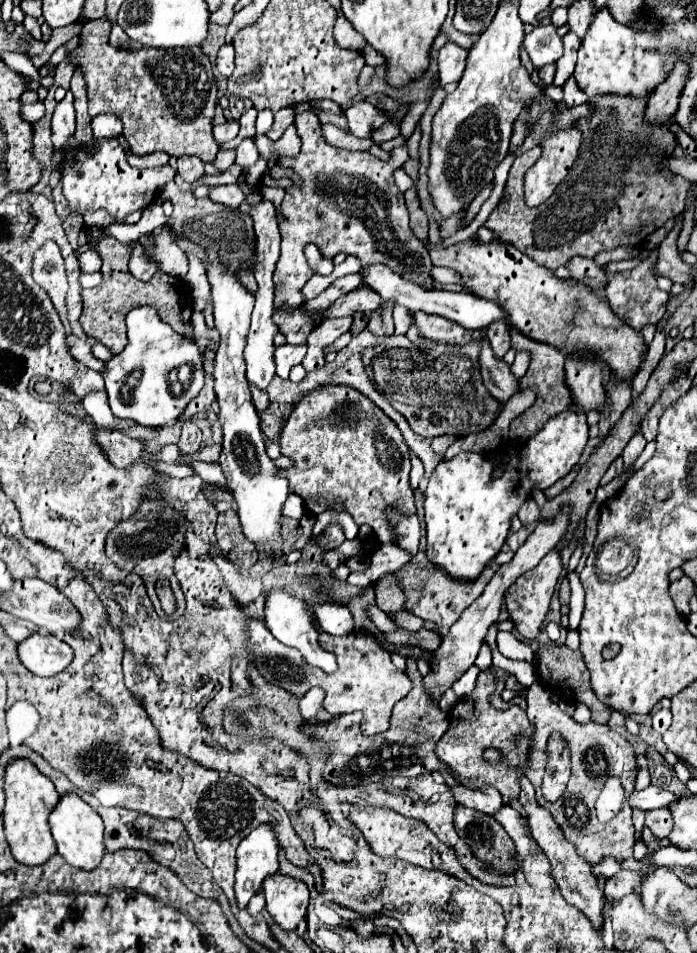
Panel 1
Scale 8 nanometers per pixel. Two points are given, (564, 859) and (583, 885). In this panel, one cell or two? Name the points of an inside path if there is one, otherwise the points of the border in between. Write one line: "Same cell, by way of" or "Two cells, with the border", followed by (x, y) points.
Same cell, by way of (573, 873)

